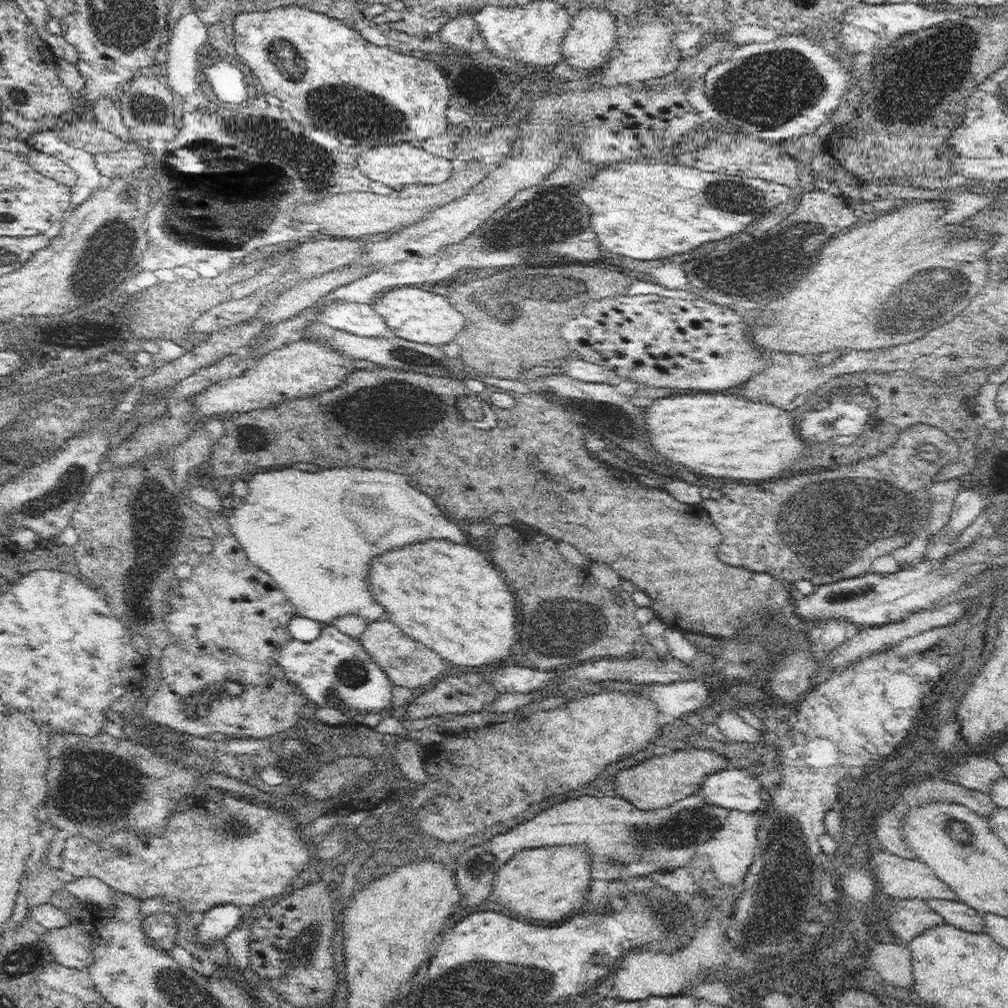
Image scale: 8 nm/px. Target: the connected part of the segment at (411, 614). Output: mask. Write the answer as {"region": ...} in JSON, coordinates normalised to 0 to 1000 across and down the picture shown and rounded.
{"region":[[[444,535],[422,536],[405,541],[393,548],[381,550],[369,560],[369,583],[381,595],[387,613],[409,633],[421,637],[444,659],[454,661],[484,661],[496,657],[501,661],[514,638],[512,631],[512,603],[514,595],[506,578],[484,554],[464,542],[454,542]]]}

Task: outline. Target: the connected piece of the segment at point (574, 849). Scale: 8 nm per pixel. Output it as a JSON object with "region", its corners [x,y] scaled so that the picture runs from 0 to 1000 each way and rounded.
{"region":[[[582,837],[528,840],[514,844],[498,859],[490,874],[489,891],[501,901],[525,909],[535,916],[547,916],[572,905],[586,893],[587,863],[590,845]]]}

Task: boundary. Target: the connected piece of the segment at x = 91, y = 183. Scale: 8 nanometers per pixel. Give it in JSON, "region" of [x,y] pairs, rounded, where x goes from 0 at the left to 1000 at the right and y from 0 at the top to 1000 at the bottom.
{"region":[[[40,131],[40,139],[26,139],[27,144],[36,145],[38,149],[47,153],[54,153],[60,157],[76,174],[75,185],[70,187],[71,206],[77,204],[89,195],[89,192],[97,188],[98,169],[93,165],[90,152],[83,149],[75,149],[74,146],[61,139],[54,139],[54,133]]]}

